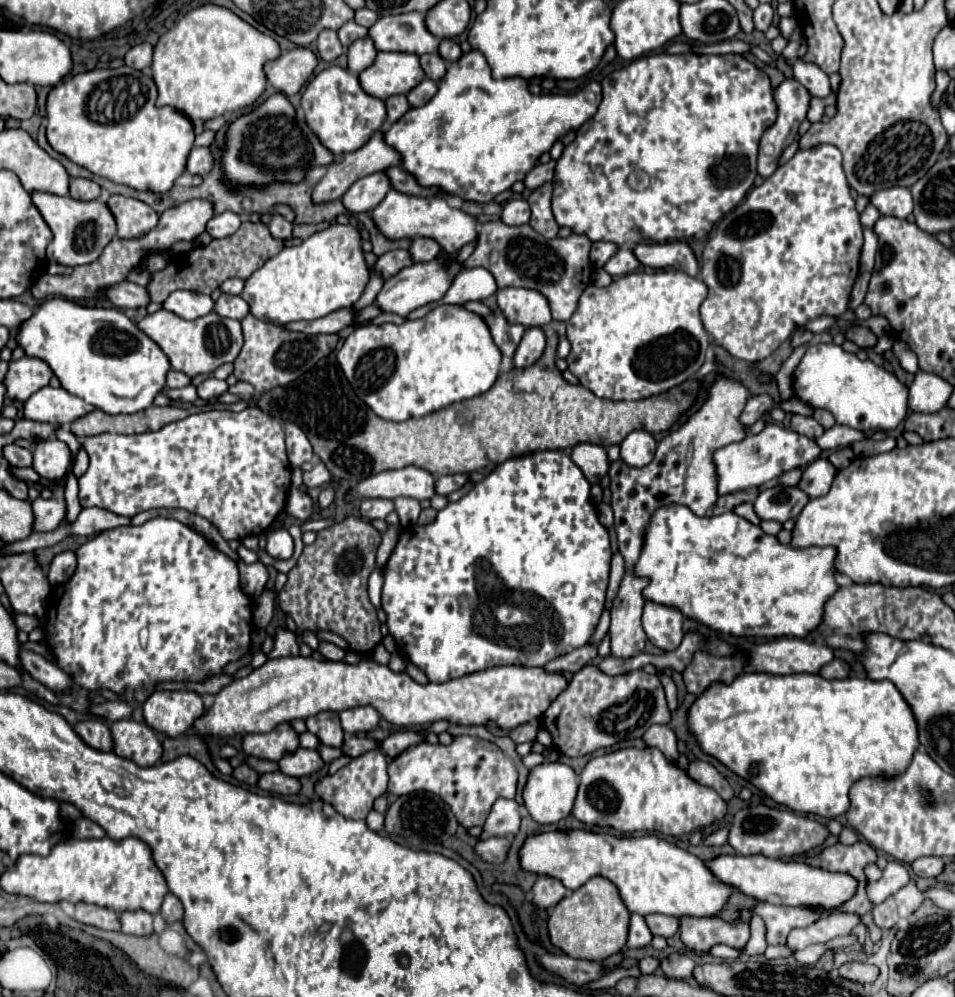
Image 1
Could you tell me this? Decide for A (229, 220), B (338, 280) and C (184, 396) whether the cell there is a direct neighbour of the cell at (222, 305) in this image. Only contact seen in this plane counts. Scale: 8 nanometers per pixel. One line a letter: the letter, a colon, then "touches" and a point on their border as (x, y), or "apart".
A: apart
B: touches (247, 302)
C: apart

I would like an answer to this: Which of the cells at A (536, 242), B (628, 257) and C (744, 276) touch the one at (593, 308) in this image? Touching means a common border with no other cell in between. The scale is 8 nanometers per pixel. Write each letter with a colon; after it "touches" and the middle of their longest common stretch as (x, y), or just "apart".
A: touches (578, 301)
B: touches (627, 273)
C: touches (701, 305)

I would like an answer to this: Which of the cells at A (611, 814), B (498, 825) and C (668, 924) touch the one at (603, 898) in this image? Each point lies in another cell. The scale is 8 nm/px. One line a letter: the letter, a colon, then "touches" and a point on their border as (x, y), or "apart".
A: apart
B: apart
C: apart

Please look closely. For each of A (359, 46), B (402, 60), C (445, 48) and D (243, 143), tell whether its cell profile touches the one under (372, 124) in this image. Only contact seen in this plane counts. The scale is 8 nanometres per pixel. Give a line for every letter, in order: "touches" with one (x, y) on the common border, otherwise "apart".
A: touches (351, 71)
B: touches (367, 92)
C: apart
D: touches (315, 133)

